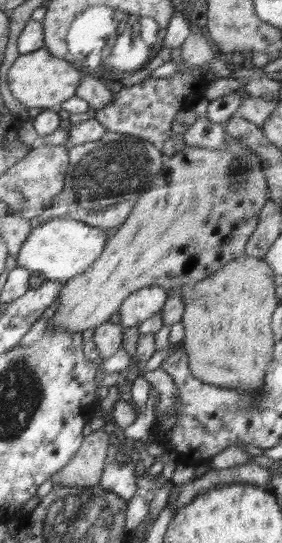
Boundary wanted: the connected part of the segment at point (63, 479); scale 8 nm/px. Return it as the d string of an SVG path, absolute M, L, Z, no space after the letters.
M102 428L86 434L71 461L55 475L53 484L64 487L91 487L99 484L106 466L108 444L109 434Z

